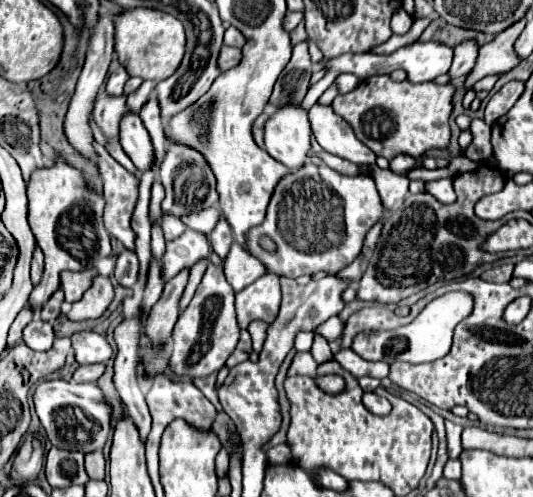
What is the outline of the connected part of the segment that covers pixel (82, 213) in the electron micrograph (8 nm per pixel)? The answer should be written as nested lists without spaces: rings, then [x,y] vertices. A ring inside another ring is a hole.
[[[61,155],[51,167],[33,171],[27,183],[27,197],[29,225],[37,237],[37,245],[45,255],[43,279],[29,297],[29,307],[39,311],[59,289],[61,271],[83,271],[93,267],[95,261],[111,255],[111,235],[103,225],[103,195],[95,193],[83,179],[83,173],[69,165]]]

